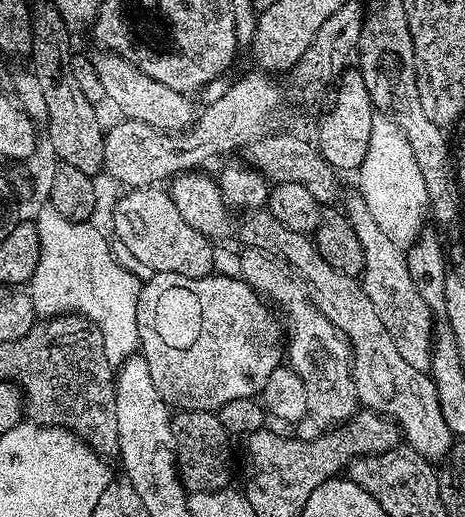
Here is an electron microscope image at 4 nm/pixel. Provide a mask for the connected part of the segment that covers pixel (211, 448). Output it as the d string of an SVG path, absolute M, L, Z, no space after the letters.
M183 410L173 415L178 448L178 477L187 491L224 490L230 483L230 442L232 436L220 424L217 413L209 410Z

